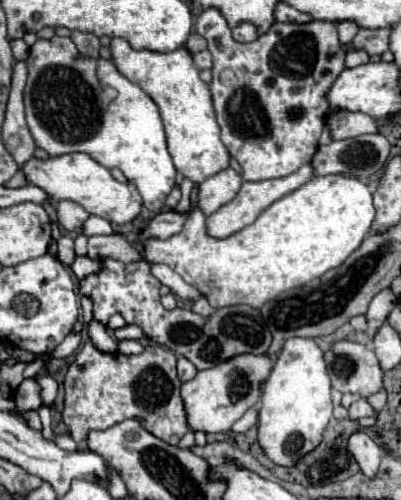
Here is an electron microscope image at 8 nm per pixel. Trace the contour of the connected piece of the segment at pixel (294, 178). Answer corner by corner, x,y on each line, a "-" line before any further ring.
311,163
303,165
299,171
287,175
287,177
277,177
277,179
263,179
263,181
245,181
237,193
237,197
229,203
225,203
221,209
217,209
213,215
209,215
207,219
207,229
209,229
209,235
213,237
225,237
225,235
231,235
235,231
241,231
243,227
251,225
259,215
261,211
265,211
271,203
275,203
277,199
281,199
283,195
299,189
303,183
307,183
309,179
315,177
315,169

